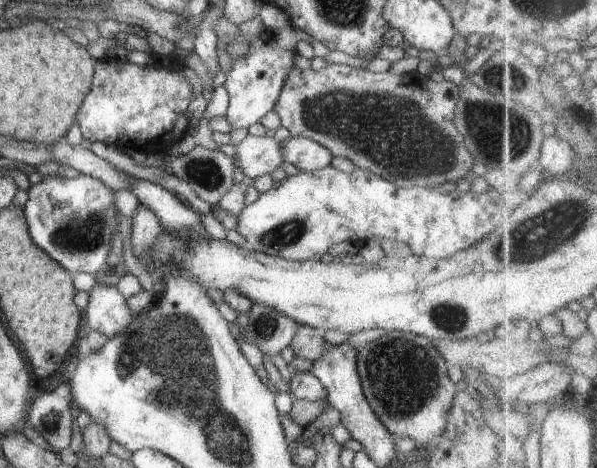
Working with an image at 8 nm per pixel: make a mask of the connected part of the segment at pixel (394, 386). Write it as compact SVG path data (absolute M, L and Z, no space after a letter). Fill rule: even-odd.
M387 332L363 345L357 353L357 369L366 401L370 403L374 415L378 415L378 421L386 427L386 431L396 438L412 439L418 446L428 445L432 439L441 437L458 390L456 383L448 376L450 364L438 353L433 341L408 332Z

